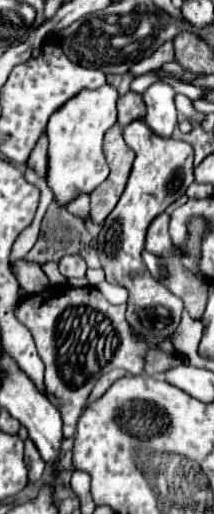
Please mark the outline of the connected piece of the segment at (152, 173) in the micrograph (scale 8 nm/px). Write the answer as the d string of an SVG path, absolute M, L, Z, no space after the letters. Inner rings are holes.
M133 121L123 129L125 143L135 151L135 163L127 187L109 217L105 219L97 237L97 251L105 271L107 283L121 285L129 291L127 321L129 325L147 337L167 337L179 327L183 301L173 295L165 285L155 281L147 271L141 253L145 249L145 235L151 221L161 215L173 201L185 195L185 189L193 183L193 149L185 141L165 139L155 135L145 121Z

